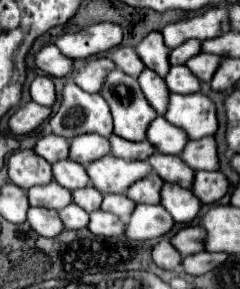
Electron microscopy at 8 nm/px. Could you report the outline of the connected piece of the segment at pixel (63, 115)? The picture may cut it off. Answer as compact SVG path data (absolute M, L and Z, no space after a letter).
M72 80L64 84L62 102L56 114L50 116L52 132L64 138L96 132L100 136L112 134L110 108L100 94L88 94Z

